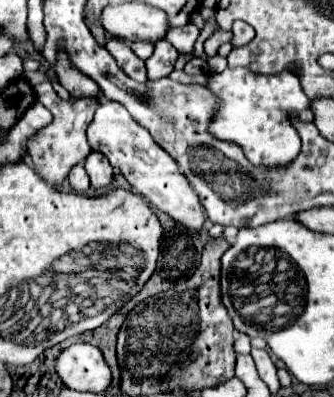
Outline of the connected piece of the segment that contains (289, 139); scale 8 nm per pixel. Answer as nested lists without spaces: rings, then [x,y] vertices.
[[[227,67],[221,73],[201,71],[195,75],[173,71],[171,79],[183,85],[201,85],[213,91],[219,105],[209,121],[207,131],[221,141],[239,145],[253,165],[281,169],[291,165],[291,161],[299,155],[301,139],[291,123],[291,115],[309,109],[309,97],[303,93],[299,77],[293,73],[281,71],[281,75],[259,75],[247,67]]]

